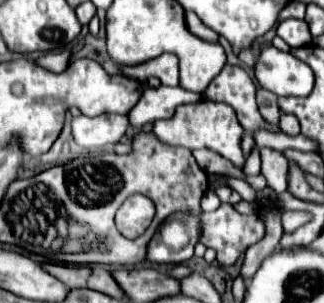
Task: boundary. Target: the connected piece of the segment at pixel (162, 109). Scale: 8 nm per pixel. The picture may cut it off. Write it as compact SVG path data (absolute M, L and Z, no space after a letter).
M159 85L157 89L147 87L139 103L129 111L129 125L133 129L143 129L147 123L155 123L157 119L169 119L175 109L183 103L199 101L201 95L191 93L183 87L167 87Z

